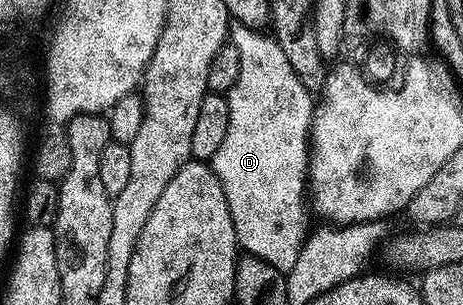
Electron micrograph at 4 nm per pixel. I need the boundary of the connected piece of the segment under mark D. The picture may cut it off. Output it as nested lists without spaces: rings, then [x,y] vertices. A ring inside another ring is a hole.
[[[234,25],[231,30],[231,44],[239,52],[239,76],[235,84],[227,95],[229,99],[229,119],[227,120],[227,136],[223,136],[223,144],[219,144],[219,152],[211,159],[211,165],[215,176],[221,182],[223,192],[227,196],[227,208],[231,208],[231,220],[235,228],[237,245],[242,251],[248,254],[254,254],[259,260],[271,264],[271,268],[288,272],[295,268],[295,260],[299,260],[299,252],[303,248],[307,235],[310,233],[311,225],[305,219],[305,210],[307,214],[307,186],[305,190],[305,169],[311,166],[311,139],[309,136],[309,125],[313,121],[313,108],[315,105],[314,95],[295,76],[295,68],[291,68],[283,48],[279,48],[277,39],[272,33],[262,32],[260,29],[252,26]]]

